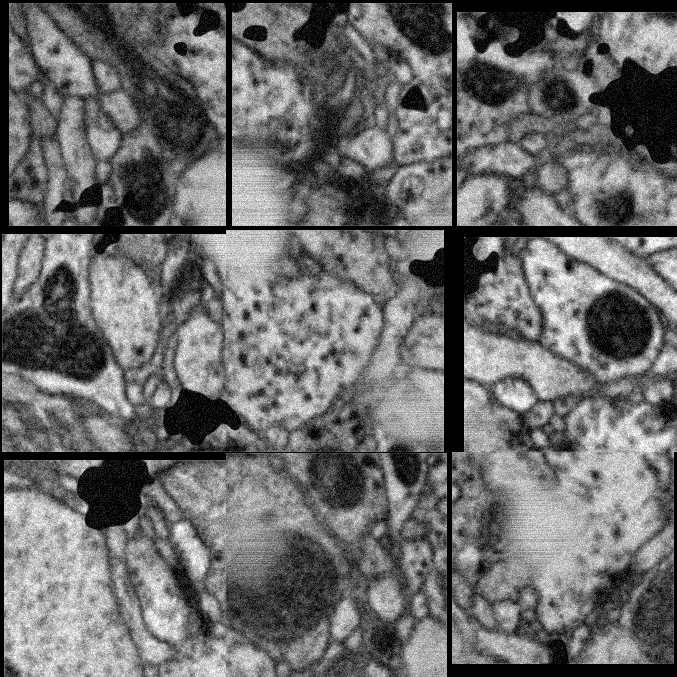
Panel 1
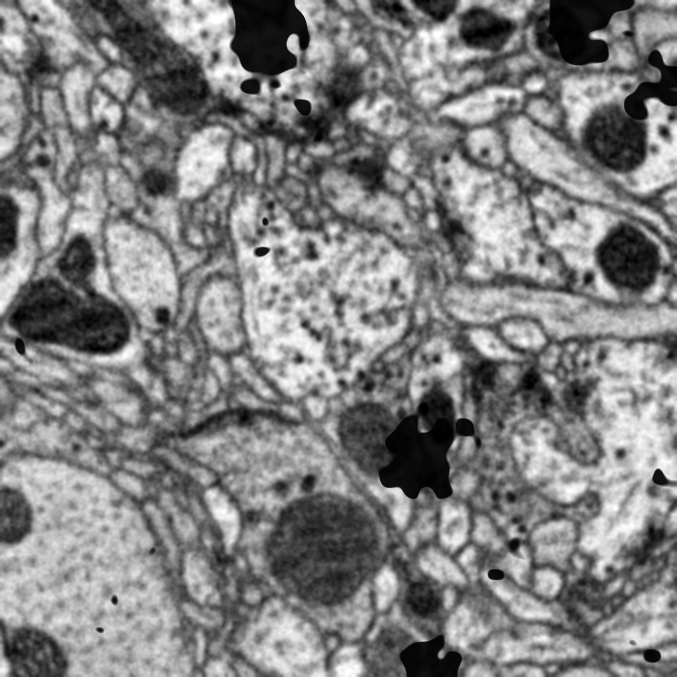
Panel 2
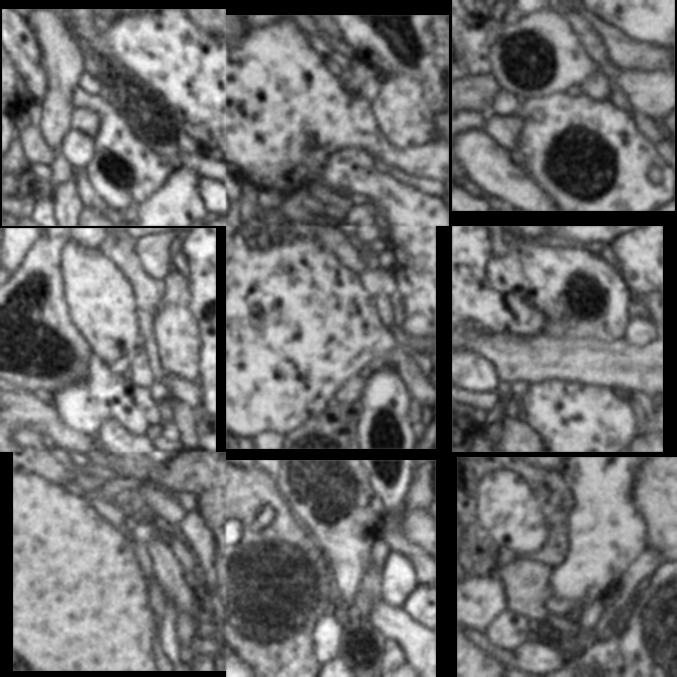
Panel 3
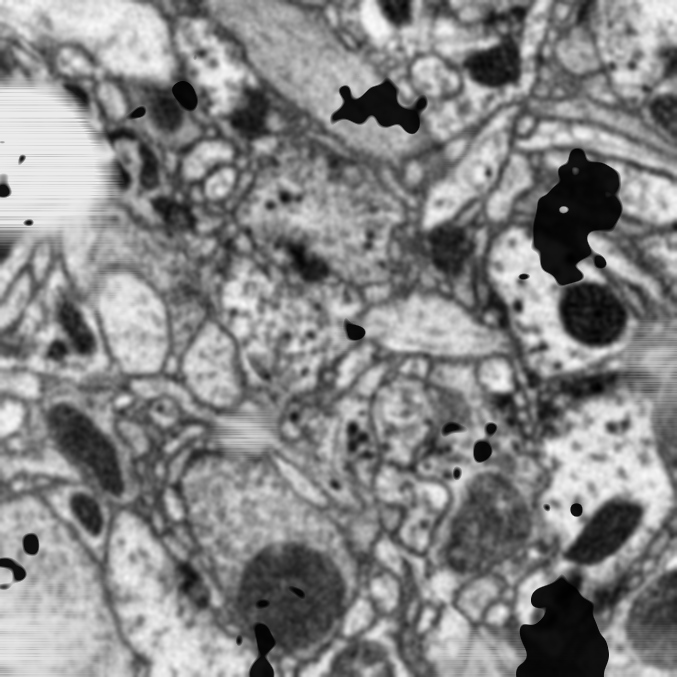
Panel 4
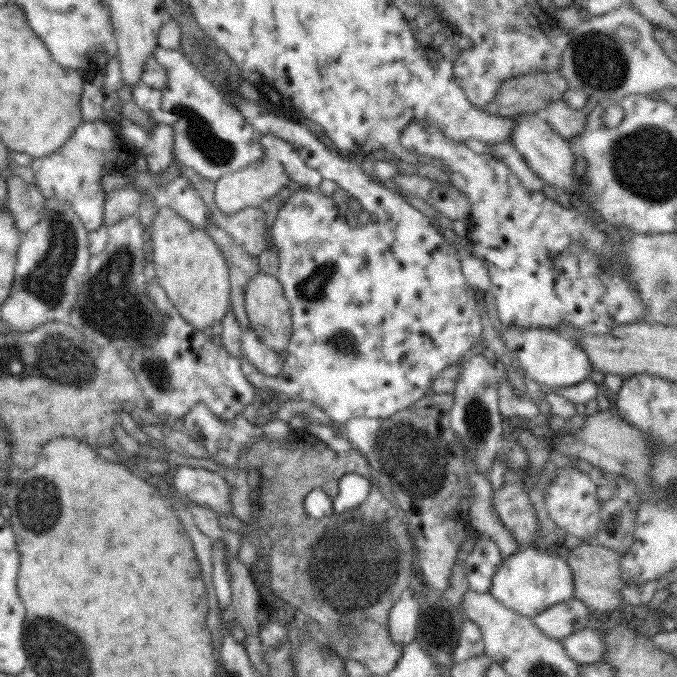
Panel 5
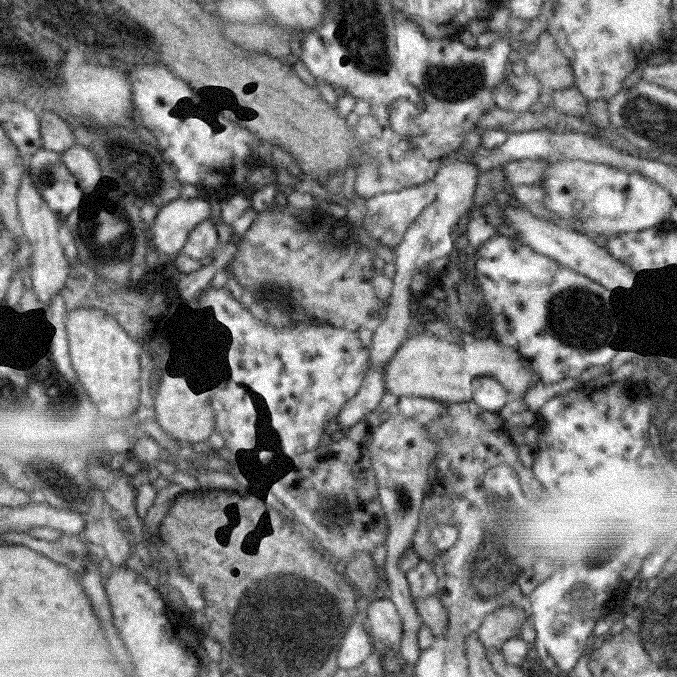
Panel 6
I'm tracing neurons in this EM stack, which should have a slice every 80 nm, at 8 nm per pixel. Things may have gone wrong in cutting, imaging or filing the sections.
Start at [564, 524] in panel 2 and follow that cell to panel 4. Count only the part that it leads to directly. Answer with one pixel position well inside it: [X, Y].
[481, 592]

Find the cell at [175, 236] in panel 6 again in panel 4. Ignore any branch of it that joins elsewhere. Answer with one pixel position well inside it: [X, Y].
[198, 160]

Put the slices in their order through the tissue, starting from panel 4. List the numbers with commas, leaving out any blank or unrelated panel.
4, 6, 1, 2, 3, 5

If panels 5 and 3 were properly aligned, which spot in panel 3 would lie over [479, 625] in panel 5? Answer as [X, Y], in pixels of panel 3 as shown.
[400, 644]

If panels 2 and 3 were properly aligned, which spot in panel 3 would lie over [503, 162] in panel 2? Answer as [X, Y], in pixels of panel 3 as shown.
[472, 187]

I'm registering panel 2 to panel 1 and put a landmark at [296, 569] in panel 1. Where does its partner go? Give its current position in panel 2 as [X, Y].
[335, 534]

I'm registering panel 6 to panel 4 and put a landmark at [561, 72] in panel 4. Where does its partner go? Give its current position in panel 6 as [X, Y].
[529, 85]

